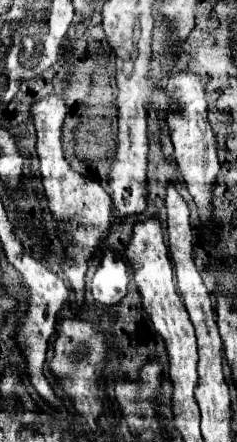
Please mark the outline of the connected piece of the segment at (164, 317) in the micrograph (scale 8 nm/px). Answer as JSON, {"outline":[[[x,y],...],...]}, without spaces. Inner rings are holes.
{"outline":[[[152,217],[144,223],[136,223],[132,229],[132,235],[128,237],[126,249],[124,249],[124,257],[132,269],[134,281],[138,285],[140,297],[142,297],[142,309],[146,311],[146,315],[150,317],[154,331],[166,341],[166,349],[168,349],[168,359],[170,359],[170,379],[174,385],[196,385],[196,361],[198,361],[198,353],[196,353],[196,335],[194,335],[194,327],[188,319],[186,307],[176,291],[176,283],[174,283],[174,271],[172,271],[172,263],[168,259],[168,249],[164,243],[164,233],[160,227],[158,217]]]}

